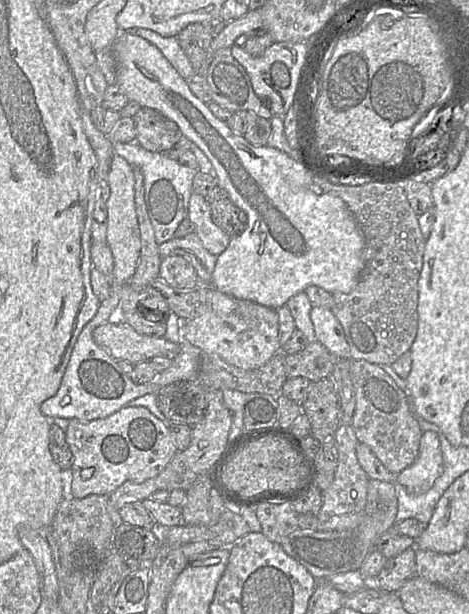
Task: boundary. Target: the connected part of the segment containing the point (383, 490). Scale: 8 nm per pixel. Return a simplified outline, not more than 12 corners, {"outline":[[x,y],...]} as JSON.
{"outline":[[369,479],[363,517],[280,545],[317,581],[359,570],[396,524],[395,483]]}

